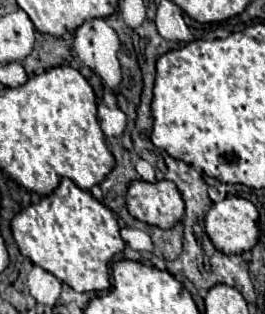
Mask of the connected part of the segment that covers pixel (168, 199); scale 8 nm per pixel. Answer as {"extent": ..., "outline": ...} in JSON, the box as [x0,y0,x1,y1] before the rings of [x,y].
{"extent":[126,180,184,228],"outline":[[[168,180],[132,182],[126,204],[134,218],[158,228],[174,228],[184,216],[184,200],[176,184]]]}

